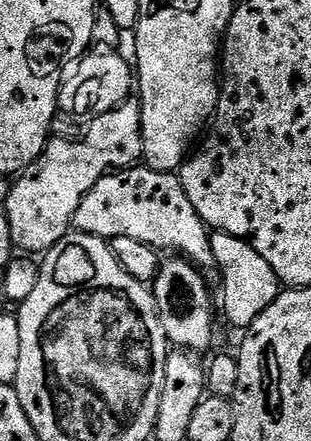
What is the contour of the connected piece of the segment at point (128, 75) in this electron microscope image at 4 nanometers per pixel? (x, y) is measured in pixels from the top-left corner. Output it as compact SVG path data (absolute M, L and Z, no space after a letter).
M90 51L76 61L62 75L61 89L57 95L57 107L60 115L70 116L73 120L90 122L100 115L115 110L130 99L135 88L135 72L127 61L117 52Z

